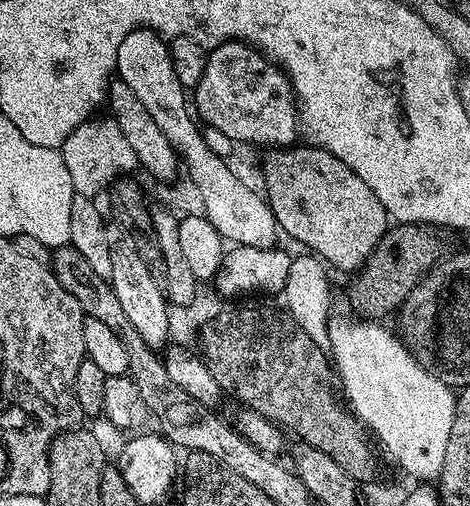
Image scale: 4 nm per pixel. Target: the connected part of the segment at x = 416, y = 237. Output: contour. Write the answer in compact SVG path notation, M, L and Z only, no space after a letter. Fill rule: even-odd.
M399 224L387 227L374 253L358 269L350 284L355 313L366 318L382 318L389 312L397 313L412 290L427 272L443 259L439 229L429 224Z

